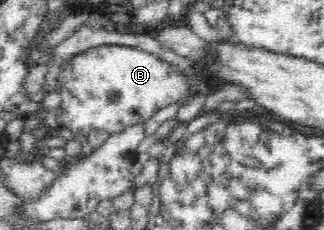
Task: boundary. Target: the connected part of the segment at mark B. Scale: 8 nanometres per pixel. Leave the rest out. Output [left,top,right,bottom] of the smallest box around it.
[56,45,188,137]

